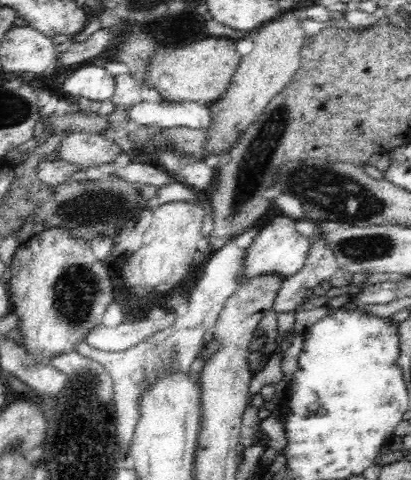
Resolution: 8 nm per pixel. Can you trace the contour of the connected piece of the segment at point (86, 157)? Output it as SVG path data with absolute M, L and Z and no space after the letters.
M74 132L62 139L55 151L60 160L77 166L77 170L108 164L123 153L112 138L106 138L96 132Z

